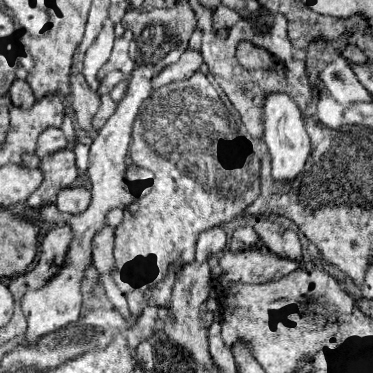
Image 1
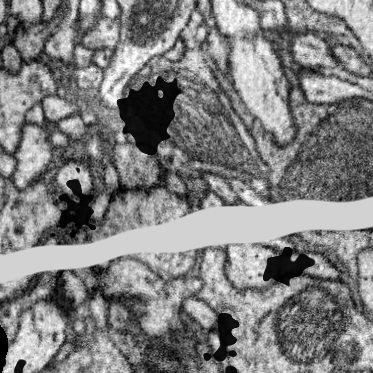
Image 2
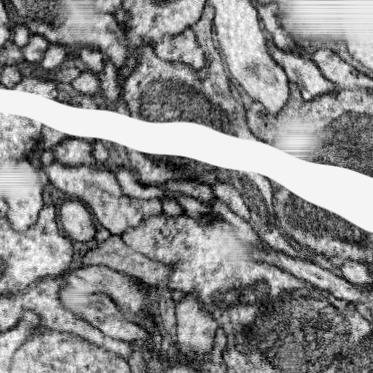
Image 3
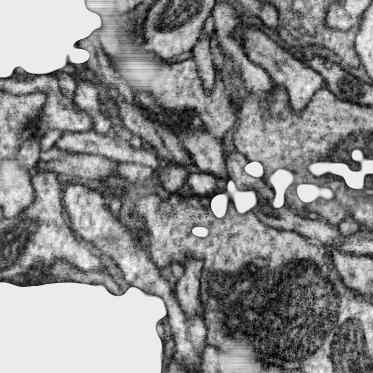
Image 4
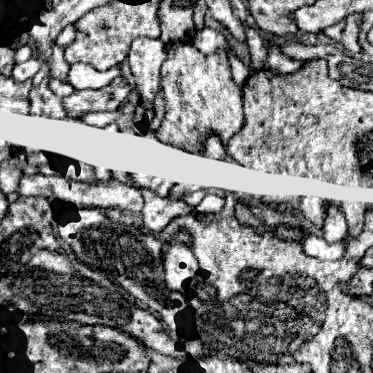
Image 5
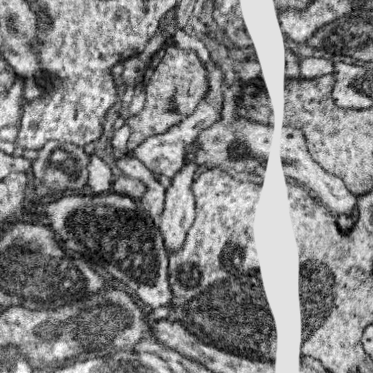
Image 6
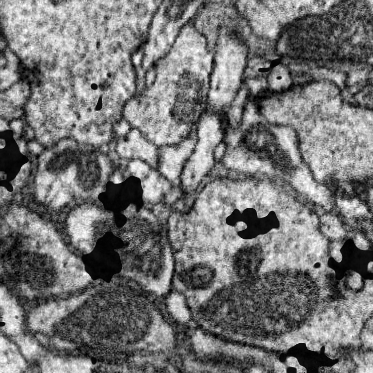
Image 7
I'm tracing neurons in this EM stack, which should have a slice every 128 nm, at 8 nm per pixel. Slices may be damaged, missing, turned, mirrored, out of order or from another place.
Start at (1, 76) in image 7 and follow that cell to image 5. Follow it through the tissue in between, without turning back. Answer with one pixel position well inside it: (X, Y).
(21, 73)

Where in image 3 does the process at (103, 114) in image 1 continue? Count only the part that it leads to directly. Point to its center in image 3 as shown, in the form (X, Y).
(87, 84)

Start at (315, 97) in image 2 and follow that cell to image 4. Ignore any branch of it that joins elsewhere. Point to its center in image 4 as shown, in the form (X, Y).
(302, 82)

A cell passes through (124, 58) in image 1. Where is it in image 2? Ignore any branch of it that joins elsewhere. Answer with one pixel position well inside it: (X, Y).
(105, 37)

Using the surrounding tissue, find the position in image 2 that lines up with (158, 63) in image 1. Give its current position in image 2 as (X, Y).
(153, 43)

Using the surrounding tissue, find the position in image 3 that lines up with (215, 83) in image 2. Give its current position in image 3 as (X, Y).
(221, 77)

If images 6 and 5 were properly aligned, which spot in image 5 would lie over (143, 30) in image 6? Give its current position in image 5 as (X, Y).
(155, 14)

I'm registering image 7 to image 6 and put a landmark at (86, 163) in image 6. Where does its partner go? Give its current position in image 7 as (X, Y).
(100, 162)

